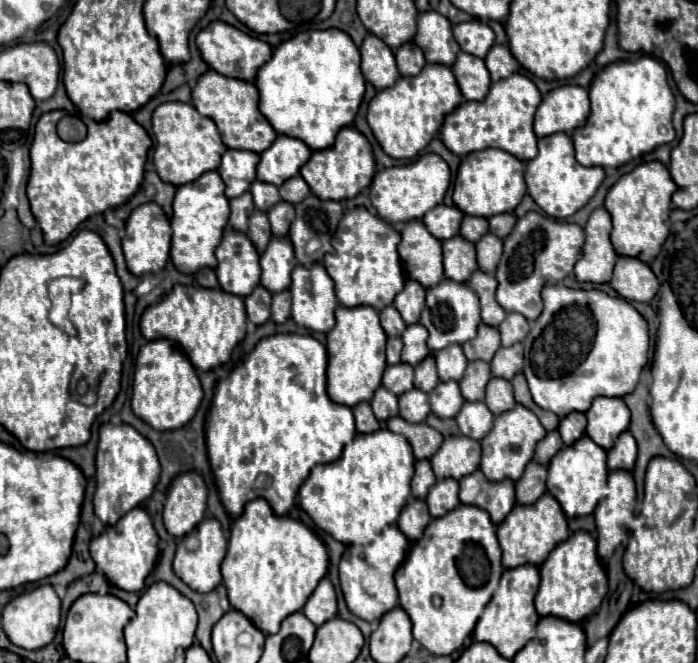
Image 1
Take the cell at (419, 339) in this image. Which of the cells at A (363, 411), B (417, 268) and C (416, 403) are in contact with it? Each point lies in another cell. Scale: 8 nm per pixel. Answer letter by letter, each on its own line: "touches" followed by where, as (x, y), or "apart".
A: apart
B: apart
C: apart

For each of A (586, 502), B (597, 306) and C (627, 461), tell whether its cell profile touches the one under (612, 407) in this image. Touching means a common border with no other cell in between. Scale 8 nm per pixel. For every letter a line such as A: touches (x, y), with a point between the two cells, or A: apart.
A: touches (595, 442)
B: touches (603, 396)
C: touches (617, 439)

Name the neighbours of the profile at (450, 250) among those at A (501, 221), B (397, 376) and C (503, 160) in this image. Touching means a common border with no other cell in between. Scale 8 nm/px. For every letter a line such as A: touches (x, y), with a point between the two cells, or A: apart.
A: apart
B: apart
C: apart

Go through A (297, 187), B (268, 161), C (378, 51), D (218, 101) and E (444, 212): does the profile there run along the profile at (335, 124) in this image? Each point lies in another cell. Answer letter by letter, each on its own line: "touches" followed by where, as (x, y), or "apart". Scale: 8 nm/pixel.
A: apart
B: touches (297, 138)
C: touches (360, 64)
D: touches (261, 112)
E: apart

